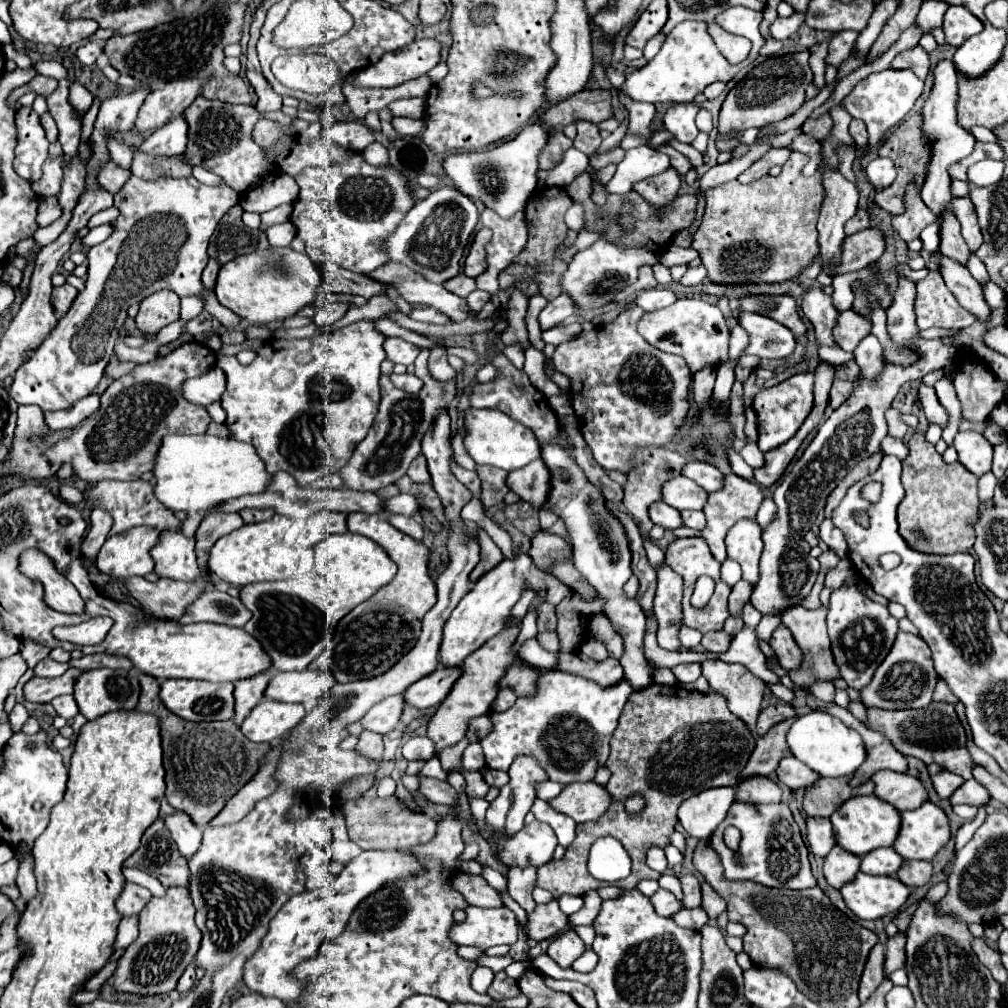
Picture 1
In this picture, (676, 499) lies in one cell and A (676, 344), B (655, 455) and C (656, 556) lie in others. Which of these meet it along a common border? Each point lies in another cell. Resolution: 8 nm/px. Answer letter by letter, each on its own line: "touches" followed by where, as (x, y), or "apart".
A: apart
B: touches (665, 482)
C: apart

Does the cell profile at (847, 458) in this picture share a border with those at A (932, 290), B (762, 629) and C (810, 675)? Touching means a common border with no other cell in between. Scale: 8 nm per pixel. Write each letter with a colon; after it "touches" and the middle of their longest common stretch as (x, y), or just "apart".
A: touches (913, 307)
B: touches (771, 613)
C: touches (789, 608)

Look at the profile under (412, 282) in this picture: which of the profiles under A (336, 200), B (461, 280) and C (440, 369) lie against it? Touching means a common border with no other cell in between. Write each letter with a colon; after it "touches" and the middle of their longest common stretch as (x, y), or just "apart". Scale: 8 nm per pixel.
A: touches (377, 267)
B: touches (453, 293)
C: apart

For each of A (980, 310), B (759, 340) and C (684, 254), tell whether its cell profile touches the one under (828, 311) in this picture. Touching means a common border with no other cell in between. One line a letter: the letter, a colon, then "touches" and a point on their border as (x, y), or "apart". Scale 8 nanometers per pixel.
A: apart
B: apart
C: apart

